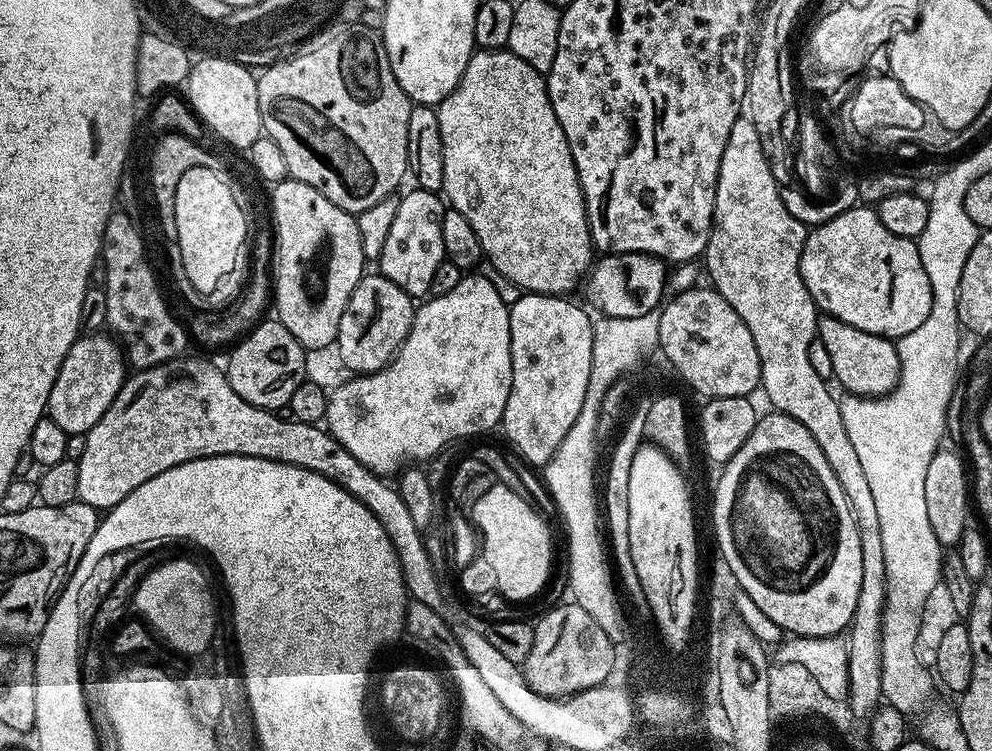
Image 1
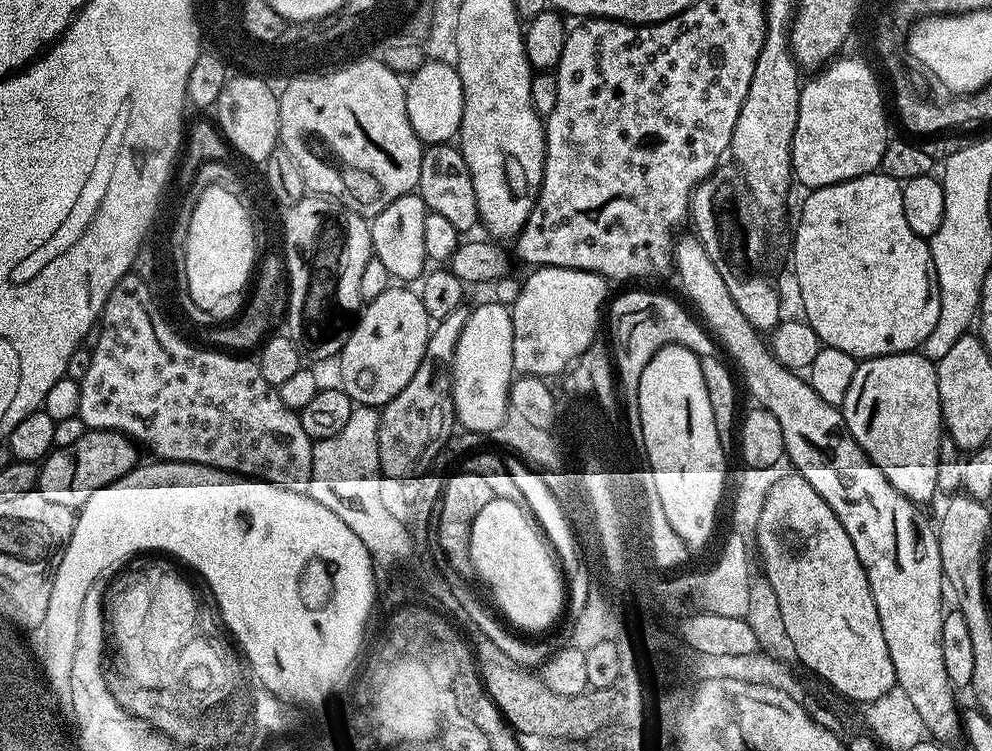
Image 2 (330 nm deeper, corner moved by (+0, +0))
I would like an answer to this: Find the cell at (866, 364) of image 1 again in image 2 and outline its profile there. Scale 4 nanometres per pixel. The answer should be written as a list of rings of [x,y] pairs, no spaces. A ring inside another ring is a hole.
[[[919,351],[899,352],[889,356],[871,356],[869,360],[860,360],[854,370],[854,378],[850,381],[850,390],[846,390],[846,398],[842,405],[844,421],[850,430],[852,439],[858,442],[858,446],[873,460],[886,474],[890,486],[898,490],[907,500],[913,500],[915,504],[927,505],[927,500],[938,492],[938,454],[940,453],[940,441],[942,439],[942,417],[940,414],[940,395],[938,394],[938,378],[936,377],[936,365],[927,356]]]

